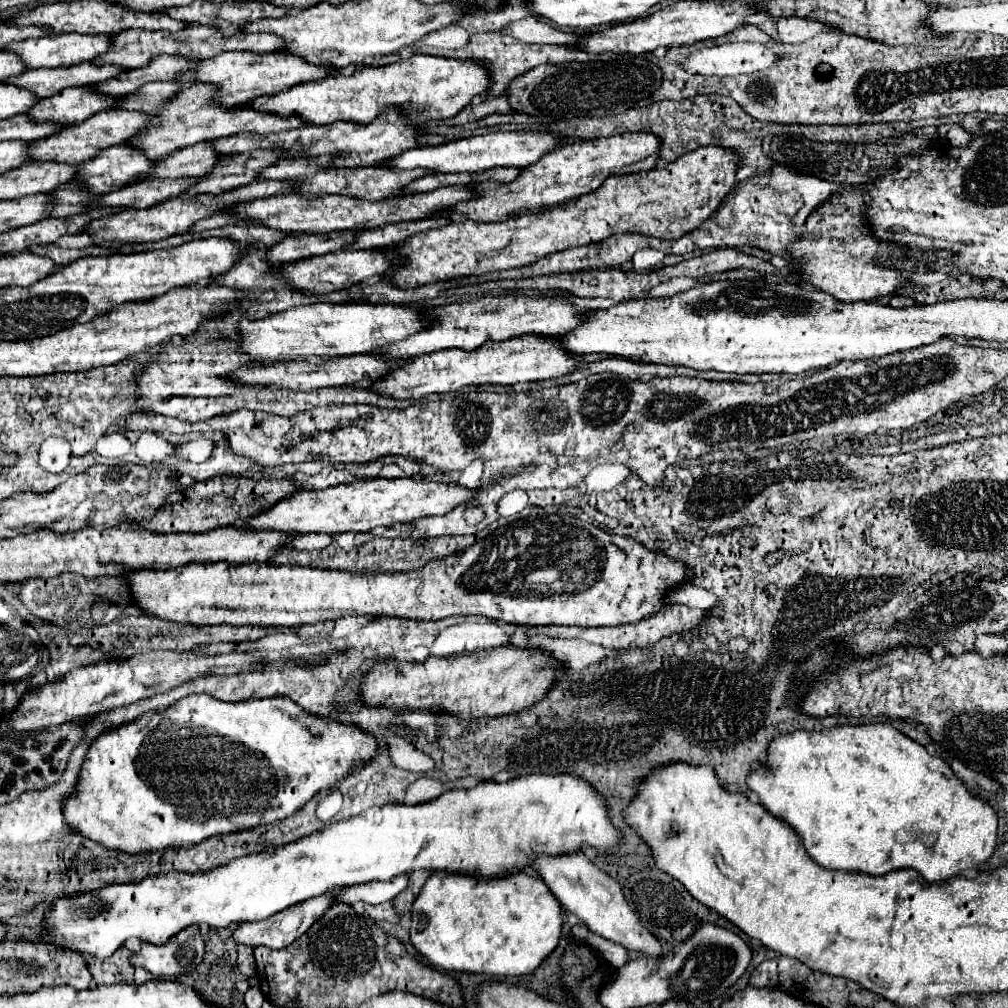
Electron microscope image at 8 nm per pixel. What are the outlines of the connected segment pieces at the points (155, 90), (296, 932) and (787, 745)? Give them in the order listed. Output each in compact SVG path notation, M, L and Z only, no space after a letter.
M149 82L149 84L143 84L143 88L137 88L135 92L127 94L127 100L123 100L123 104L119 104L119 108L115 108L115 110L129 110L129 112L135 110L135 112L151 112L153 114L175 92L179 92L179 84Z
M337 888L335 892L327 892L323 896L315 896L311 900L305 900L303 904L295 904L295 908L287 908L287 912L277 912L275 916L271 916L271 920L259 920L259 922L251 922L251 924L241 924L235 934L233 940L237 944L245 944L245 946L267 946L267 948L287 948L293 940L297 940L301 934L305 934L315 920L319 920L333 904L335 898L339 896L341 888Z
M859 724L859 726L831 726L831 728L823 728L823 730L795 730L791 734L783 734L777 736L767 750L767 758L763 762L761 770L751 770L747 774L747 786L751 792L755 792L761 800L761 804L777 818L785 820L787 824L791 824L801 840L805 850L809 852L809 856L829 868L829 870L845 870L845 872L863 872L863 874L873 874L873 876L881 876L887 874L891 870L901 870L901 868L915 868L927 882L943 882L949 880L953 876L957 876L961 870L971 870L979 864L985 864L985 860L993 854L995 850L995 840L997 840L997 816L993 812L993 808L975 798L965 786L963 782L953 774L953 770L939 758L939 756L931 756L921 744L917 744L915 740L907 738L905 734L901 734L899 730L895 730L891 724Z

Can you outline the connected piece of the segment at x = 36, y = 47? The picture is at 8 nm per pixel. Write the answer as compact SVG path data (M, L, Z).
M47 34L41 38L29 38L23 42L11 42L1 46L1 50L23 56L23 60L29 64L29 68L61 68L61 66L73 66L73 64L81 64L87 62L103 52L107 52L111 46L109 42L109 34L93 34L93 36L85 36L85 34Z

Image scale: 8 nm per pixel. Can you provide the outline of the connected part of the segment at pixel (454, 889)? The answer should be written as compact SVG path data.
M433 872L411 908L411 944L435 966L453 972L521 976L533 972L561 938L561 904L541 878L513 872L501 878Z

